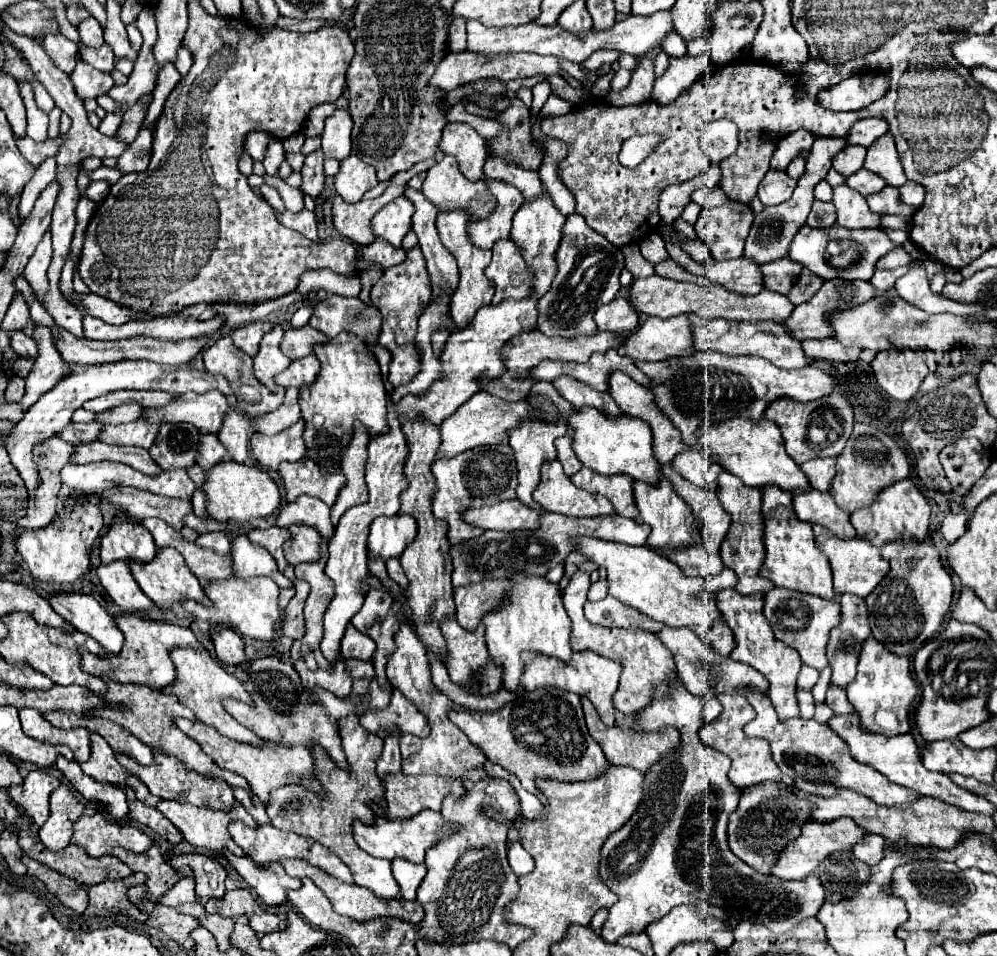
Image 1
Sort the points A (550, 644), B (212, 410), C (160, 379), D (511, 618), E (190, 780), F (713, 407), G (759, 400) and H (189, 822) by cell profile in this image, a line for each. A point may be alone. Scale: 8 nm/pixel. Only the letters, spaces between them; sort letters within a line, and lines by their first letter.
A D
B
C
E
F G
H

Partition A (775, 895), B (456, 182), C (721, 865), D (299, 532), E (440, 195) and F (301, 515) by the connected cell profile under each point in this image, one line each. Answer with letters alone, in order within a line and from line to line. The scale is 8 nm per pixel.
A C
B E
D
F

